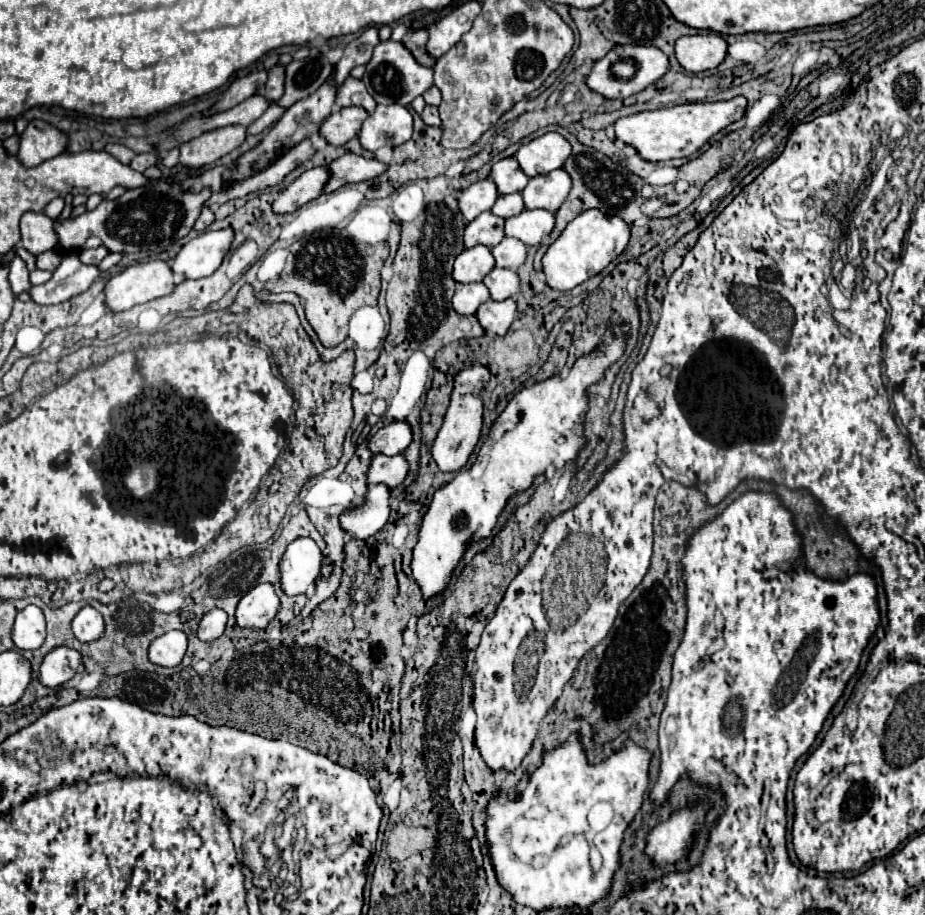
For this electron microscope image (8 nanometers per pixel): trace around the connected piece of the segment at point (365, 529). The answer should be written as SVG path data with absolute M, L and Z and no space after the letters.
M382 484L368 486L362 506L340 514L342 528L358 540L366 540L384 528L390 514L390 490Z

